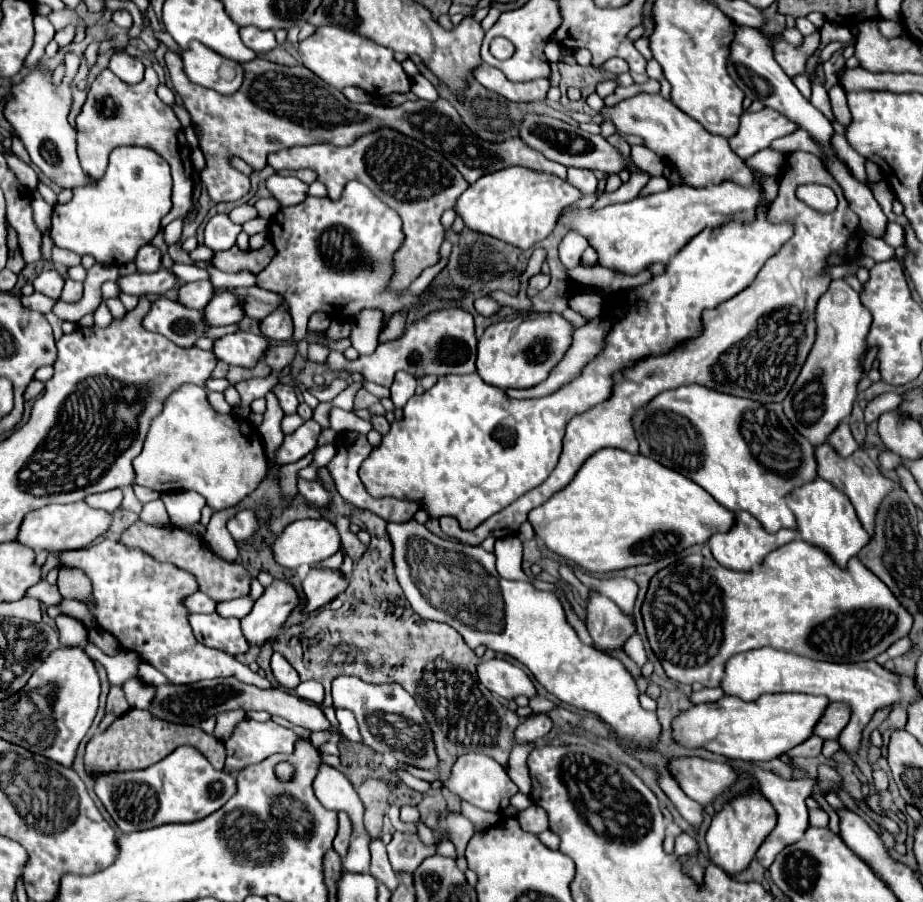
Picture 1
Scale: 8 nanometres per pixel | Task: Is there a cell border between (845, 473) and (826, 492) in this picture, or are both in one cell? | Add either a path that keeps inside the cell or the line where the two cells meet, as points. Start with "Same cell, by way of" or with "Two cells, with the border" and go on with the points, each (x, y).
Two cells, with the border (818, 475), (823, 480), (832, 482), (843, 494), (846, 494), (846, 497), (849, 497), (850, 505), (854, 506), (858, 517)

